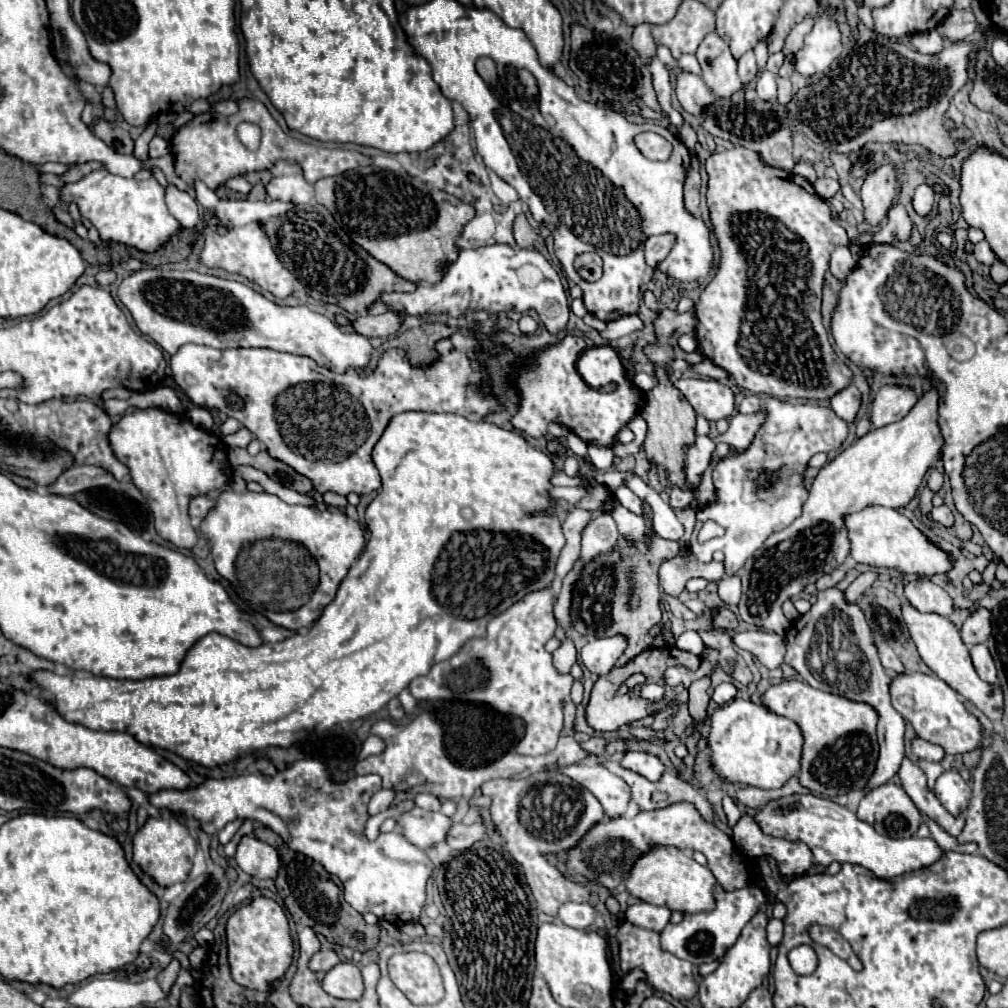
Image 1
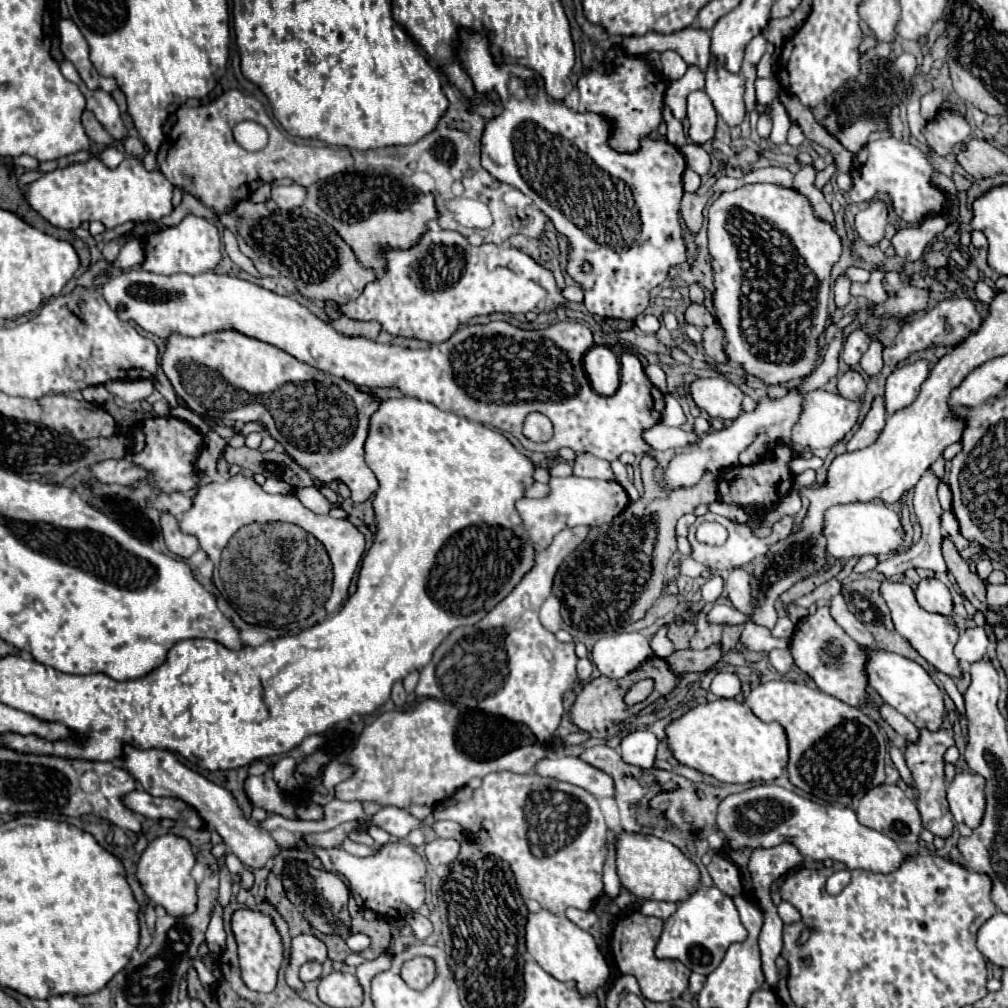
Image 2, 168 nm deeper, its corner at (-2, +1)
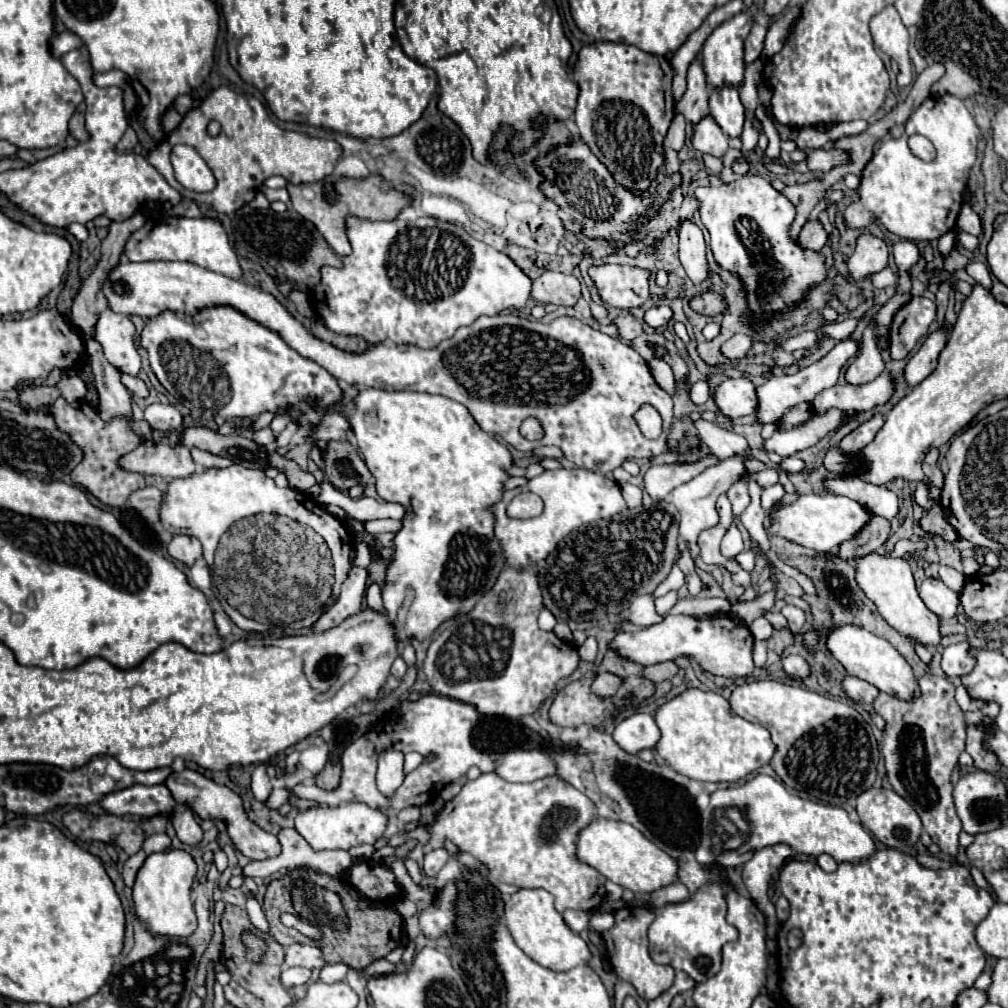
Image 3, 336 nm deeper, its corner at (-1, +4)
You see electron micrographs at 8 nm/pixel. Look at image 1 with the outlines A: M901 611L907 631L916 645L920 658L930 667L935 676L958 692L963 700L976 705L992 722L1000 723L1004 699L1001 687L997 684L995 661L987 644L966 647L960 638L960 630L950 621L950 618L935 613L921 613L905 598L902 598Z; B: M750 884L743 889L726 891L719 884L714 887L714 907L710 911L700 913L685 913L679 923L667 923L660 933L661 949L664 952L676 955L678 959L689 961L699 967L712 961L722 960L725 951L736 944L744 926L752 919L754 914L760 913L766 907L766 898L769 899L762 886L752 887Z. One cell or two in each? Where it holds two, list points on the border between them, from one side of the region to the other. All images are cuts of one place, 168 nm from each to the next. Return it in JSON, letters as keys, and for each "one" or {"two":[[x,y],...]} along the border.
{"A":{"two":[[969,648],[970,662],[975,672],[986,682],[996,684]]},"B":"one"}

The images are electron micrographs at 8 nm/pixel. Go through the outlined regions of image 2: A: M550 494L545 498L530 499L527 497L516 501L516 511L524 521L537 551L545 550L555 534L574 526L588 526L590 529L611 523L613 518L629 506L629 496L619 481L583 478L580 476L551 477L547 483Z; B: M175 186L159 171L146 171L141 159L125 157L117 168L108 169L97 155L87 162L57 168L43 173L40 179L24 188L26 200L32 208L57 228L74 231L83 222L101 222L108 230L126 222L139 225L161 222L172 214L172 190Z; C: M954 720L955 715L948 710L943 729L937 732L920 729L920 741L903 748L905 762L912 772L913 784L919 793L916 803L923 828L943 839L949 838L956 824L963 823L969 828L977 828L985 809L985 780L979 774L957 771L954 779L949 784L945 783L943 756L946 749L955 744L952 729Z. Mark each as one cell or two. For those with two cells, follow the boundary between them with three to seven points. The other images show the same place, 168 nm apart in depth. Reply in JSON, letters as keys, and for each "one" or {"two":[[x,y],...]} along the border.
{"A":"one","B":"one","C":{"two":[[947,784],[945,798],[951,816],[956,823]]}}

